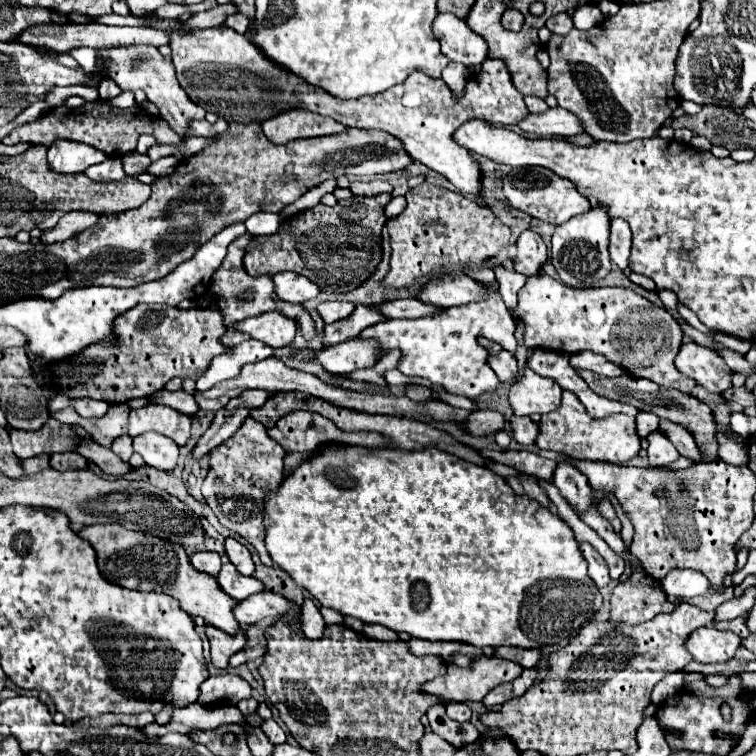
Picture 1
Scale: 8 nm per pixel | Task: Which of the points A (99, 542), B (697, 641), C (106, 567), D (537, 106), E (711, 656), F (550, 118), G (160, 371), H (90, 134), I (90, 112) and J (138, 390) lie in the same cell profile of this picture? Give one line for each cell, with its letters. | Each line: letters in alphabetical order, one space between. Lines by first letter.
A C
B E
D
F
G J
H I

